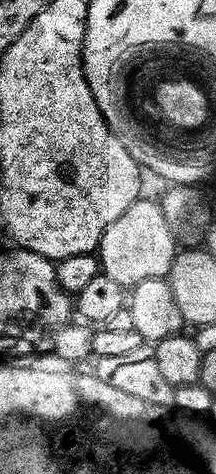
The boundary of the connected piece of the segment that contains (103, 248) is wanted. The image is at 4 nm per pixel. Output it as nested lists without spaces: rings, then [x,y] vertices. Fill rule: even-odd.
[[[147,197],[138,198],[108,229],[98,242],[97,257],[101,274],[112,277],[124,289],[135,287],[140,281],[149,279],[166,279],[174,264],[176,244],[164,221],[161,202],[154,203]]]

